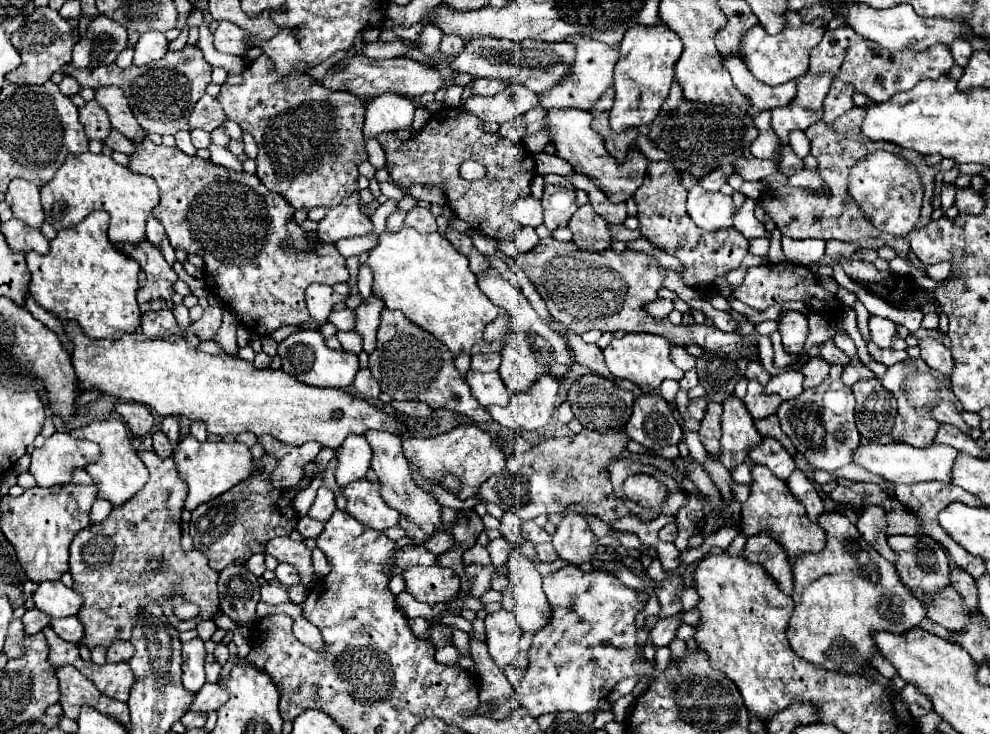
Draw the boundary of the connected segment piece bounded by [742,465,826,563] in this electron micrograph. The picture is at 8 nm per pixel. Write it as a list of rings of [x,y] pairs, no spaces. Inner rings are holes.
[[[752,465],[752,483],[750,483],[750,497],[742,503],[742,531],[746,535],[756,535],[764,529],[768,529],[772,535],[780,539],[786,553],[790,553],[790,563],[796,561],[796,555],[800,553],[814,553],[824,549],[824,531],[810,523],[806,517],[806,509],[798,499],[790,495],[790,487],[782,483],[782,479],[774,477],[768,467]]]

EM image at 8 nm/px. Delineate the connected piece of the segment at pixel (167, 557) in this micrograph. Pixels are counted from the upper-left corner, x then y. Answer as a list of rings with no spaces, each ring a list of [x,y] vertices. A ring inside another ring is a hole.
[[[138,451],[138,457],[142,459],[142,463],[148,467],[150,471],[150,479],[146,483],[146,487],[142,487],[142,491],[138,495],[134,495],[134,499],[130,499],[130,503],[124,503],[122,507],[114,507],[110,511],[110,515],[100,521],[100,523],[90,523],[86,529],[82,529],[76,539],[72,541],[70,547],[70,575],[74,579],[72,589],[82,595],[84,603],[80,607],[80,619],[84,623],[84,637],[80,639],[78,647],[86,645],[88,649],[94,649],[96,645],[108,647],[112,641],[116,639],[130,639],[130,631],[132,631],[132,619],[136,617],[140,607],[146,607],[152,599],[156,599],[162,609],[168,613],[170,623],[174,623],[174,627],[178,631],[190,631],[196,627],[198,621],[202,619],[210,619],[218,607],[218,571],[210,569],[208,559],[204,557],[204,553],[200,551],[188,551],[184,553],[180,547],[180,511],[184,507],[184,499],[188,493],[186,481],[180,477],[174,459],[158,459],[158,455],[154,455],[152,451]],[[154,557],[162,557],[164,565],[160,567],[160,571],[152,571],[148,565]],[[174,595],[188,595],[186,599],[190,603],[194,603],[200,607],[200,615],[192,621],[182,621],[174,615],[172,607],[170,607],[170,597]]]

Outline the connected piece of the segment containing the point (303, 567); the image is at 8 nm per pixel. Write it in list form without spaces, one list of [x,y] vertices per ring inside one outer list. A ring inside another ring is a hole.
[[[274,537],[264,545],[264,553],[276,557],[278,561],[294,565],[298,569],[302,585],[306,589],[314,587],[318,575],[312,569],[310,549],[302,541],[292,541],[290,537]]]

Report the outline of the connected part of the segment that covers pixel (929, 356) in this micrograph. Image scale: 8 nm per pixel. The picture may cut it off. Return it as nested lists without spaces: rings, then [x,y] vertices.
[[[922,339],[920,341],[920,357],[930,365],[930,369],[942,373],[942,375],[950,375],[950,371],[954,369],[954,357],[950,355],[950,351],[942,345],[942,341],[936,339]]]

